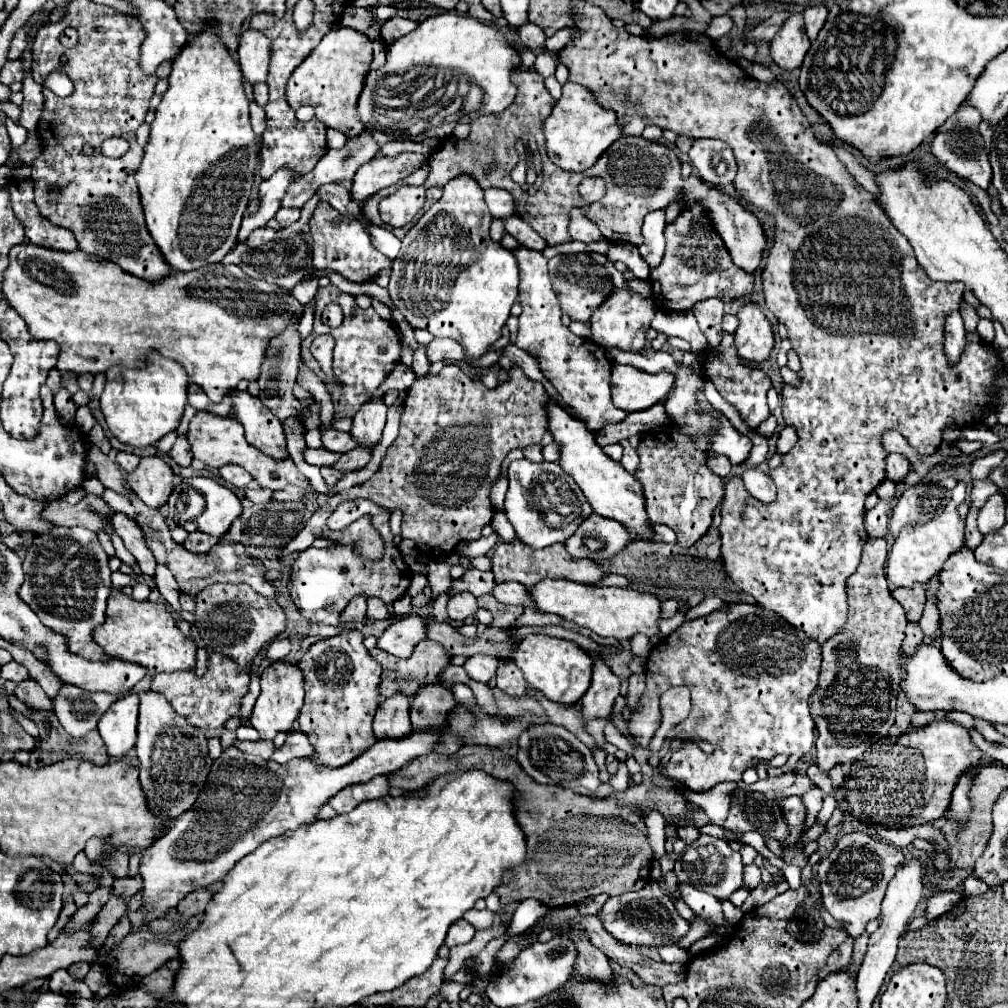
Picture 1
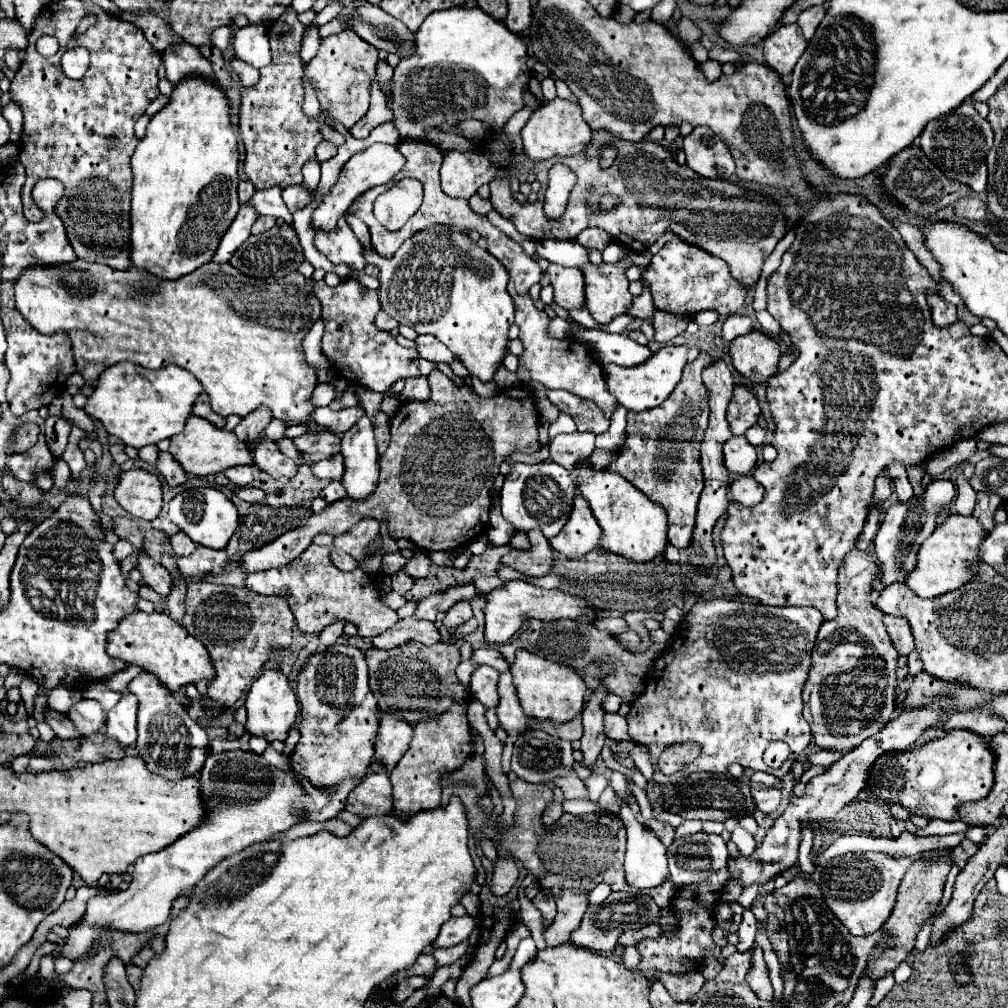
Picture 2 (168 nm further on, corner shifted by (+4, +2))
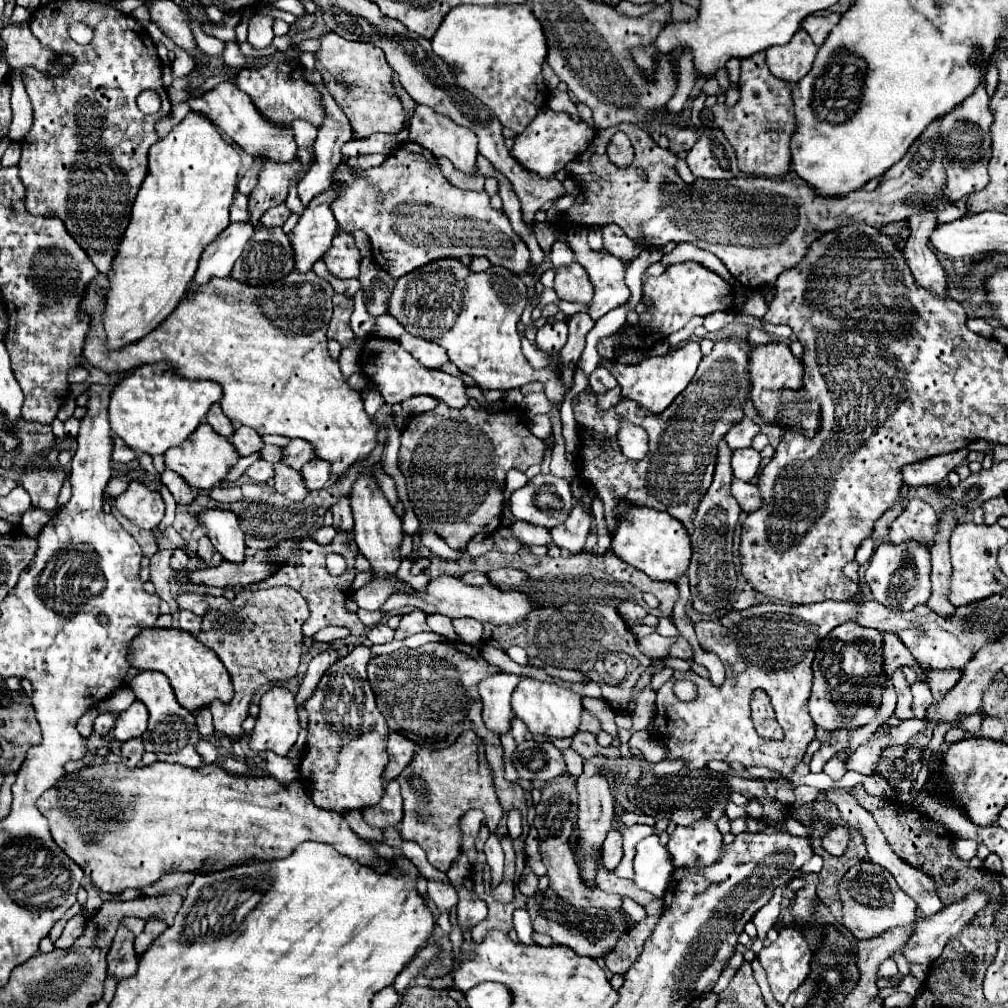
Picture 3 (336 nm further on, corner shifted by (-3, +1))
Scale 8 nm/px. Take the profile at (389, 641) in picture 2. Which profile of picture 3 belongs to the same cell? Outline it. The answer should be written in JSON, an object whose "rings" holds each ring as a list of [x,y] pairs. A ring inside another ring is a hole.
{"rings":[[[379,623],[367,633],[367,639],[371,643],[389,643],[393,641],[393,637],[395,637],[395,629],[391,629],[387,623]]]}

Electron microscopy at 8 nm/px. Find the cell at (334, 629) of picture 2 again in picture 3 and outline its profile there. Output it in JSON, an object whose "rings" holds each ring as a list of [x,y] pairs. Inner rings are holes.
{"rings":[[[333,647],[325,649],[323,653],[319,653],[319,655],[315,655],[311,659],[307,675],[305,675],[303,683],[301,683],[301,689],[299,689],[297,697],[295,697],[297,705],[305,703],[305,699],[311,695],[311,689],[315,689],[315,685],[319,683],[319,677],[327,671],[327,665],[331,665],[331,661],[335,661],[335,659],[337,659],[337,649],[333,649]]]}

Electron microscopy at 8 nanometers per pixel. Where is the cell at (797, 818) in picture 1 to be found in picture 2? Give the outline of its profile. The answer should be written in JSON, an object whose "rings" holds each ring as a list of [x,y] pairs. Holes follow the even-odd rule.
{"rings":[[[752,788],[752,798],[754,798],[754,804],[758,810],[762,812],[774,812],[780,804],[780,790],[776,788],[768,788],[768,790],[762,790],[762,788]]]}

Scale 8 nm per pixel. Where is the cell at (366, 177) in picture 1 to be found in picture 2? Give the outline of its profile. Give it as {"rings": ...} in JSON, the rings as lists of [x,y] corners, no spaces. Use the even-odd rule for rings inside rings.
{"rings":[[[374,144],[368,150],[354,154],[340,170],[338,182],[330,188],[330,192],[322,198],[322,202],[318,204],[318,208],[312,212],[312,228],[314,230],[332,230],[336,228],[336,222],[340,216],[344,216],[344,212],[348,210],[348,206],[356,200],[356,196],[360,196],[362,192],[378,186],[378,184],[386,184],[390,182],[404,166],[404,156],[400,156],[396,146],[388,146],[388,144]]]}

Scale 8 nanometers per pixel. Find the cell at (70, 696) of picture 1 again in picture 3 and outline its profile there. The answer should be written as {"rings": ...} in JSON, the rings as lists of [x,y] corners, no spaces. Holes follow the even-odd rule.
{"rings":[[[99,713],[93,725],[93,731],[99,735],[105,735],[113,727],[113,723],[115,723],[115,717],[111,713]]]}

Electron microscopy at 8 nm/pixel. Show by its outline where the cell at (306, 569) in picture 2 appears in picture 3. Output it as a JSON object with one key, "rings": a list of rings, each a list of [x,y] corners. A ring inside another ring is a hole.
{"rings":[[[337,531],[333,543],[329,545],[319,545],[317,541],[313,539],[303,539],[301,541],[301,553],[295,555],[295,557],[289,557],[283,567],[279,567],[279,571],[273,575],[273,577],[267,577],[267,581],[261,581],[261,583],[253,583],[249,587],[243,587],[245,591],[257,591],[257,589],[267,589],[267,587],[277,587],[277,585],[289,585],[293,589],[297,589],[305,601],[309,603],[309,609],[311,609],[311,619],[303,625],[303,633],[307,637],[313,637],[317,631],[325,629],[325,627],[331,627],[331,625],[341,625],[341,627],[347,627],[351,629],[353,635],[365,635],[369,629],[361,623],[361,619],[357,617],[357,613],[351,613],[347,609],[347,599],[349,599],[349,593],[351,593],[351,585],[353,585],[353,579],[357,575],[355,571],[355,559],[359,555],[359,549],[355,547],[355,539],[353,539],[353,533],[345,533],[345,531]],[[327,553],[341,553],[345,559],[347,559],[347,573],[339,575],[339,577],[333,577],[327,567],[325,567],[325,555]]]}

